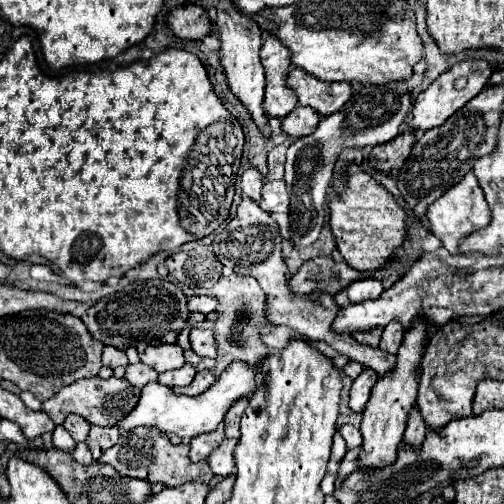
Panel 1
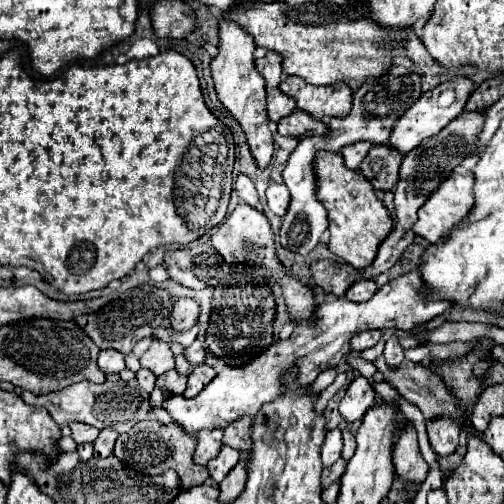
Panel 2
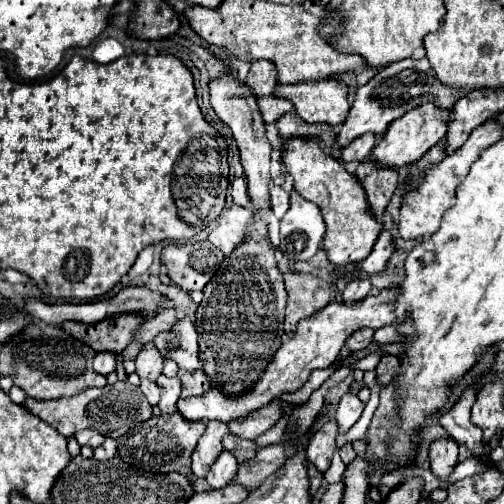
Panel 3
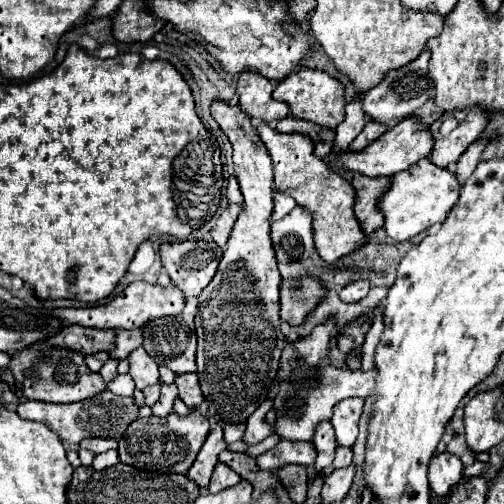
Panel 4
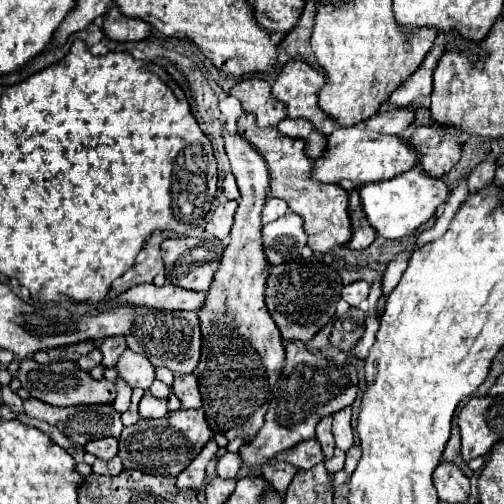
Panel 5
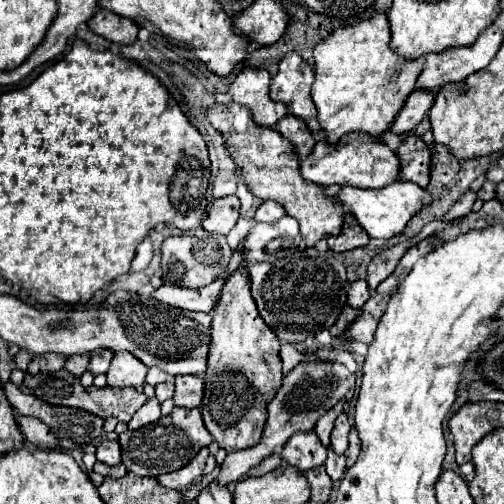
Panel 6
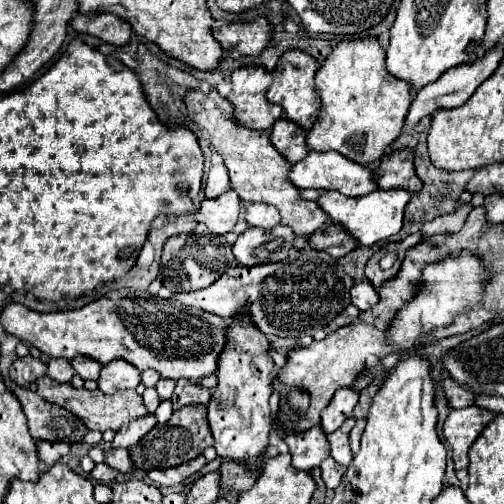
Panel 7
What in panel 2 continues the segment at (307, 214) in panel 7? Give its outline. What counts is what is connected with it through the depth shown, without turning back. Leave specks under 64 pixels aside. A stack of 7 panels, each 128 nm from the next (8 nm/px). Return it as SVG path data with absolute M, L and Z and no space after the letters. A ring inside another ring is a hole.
M318 152L314 158L314 172L318 180L316 198L328 210L330 252L354 268L366 268L376 258L376 248L382 244L384 236L388 236L388 232L394 228L394 220L390 218L384 204L376 198L372 184L368 184L358 170L344 166L342 154Z

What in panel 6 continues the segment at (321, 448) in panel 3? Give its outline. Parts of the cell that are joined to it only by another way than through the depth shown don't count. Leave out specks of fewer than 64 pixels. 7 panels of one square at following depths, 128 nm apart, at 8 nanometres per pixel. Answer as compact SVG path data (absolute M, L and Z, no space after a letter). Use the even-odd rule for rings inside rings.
M340 400L334 408L330 408L320 420L318 420L318 424L316 424L316 434L318 434L318 438L320 438L320 442L328 448L330 446L330 432L332 432L332 428L334 428L334 420L344 412L344 406L346 406L346 400Z

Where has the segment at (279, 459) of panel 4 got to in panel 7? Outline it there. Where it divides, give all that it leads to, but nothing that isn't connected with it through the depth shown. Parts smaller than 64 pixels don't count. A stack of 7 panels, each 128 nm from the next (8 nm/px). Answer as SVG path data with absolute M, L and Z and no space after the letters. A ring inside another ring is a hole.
M314 426L304 432L294 432L284 440L292 454L292 466L300 470L310 470L330 456L330 444L320 426Z

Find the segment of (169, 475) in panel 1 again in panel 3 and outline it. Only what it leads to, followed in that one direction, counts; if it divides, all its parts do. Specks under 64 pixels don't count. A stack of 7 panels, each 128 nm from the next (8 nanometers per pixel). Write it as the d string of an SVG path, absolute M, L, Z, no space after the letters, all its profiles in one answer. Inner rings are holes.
M178 412L176 414L162 414L152 416L144 424L136 424L124 436L118 438L118 456L134 468L142 468L146 472L180 472L192 478L190 470L190 456L198 444L198 438L204 434L204 422L190 422L184 420Z

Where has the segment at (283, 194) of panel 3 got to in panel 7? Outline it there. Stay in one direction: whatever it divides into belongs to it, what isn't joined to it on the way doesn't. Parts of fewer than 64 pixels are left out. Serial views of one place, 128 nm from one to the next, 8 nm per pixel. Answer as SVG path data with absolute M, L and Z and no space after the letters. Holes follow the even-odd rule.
M250 204L246 208L246 222L248 222L248 226L272 230L280 222L280 214L276 212L276 208L272 208L268 204Z

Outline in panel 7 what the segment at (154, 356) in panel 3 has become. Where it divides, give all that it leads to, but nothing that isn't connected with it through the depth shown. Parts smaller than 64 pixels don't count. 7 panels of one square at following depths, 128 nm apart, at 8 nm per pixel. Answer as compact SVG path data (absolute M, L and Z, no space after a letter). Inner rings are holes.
M114 360L112 364L102 366L96 382L104 394L114 394L116 390L136 388L140 384L140 370L132 368L126 360Z

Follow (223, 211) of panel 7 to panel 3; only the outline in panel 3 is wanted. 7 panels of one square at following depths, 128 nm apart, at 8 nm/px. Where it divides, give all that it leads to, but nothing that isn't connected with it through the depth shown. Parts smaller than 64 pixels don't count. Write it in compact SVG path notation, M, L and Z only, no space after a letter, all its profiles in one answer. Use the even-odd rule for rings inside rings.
M232 206L228 210L224 210L218 218L216 224L208 236L208 240L220 248L224 252L224 256L228 256L236 244L244 242L244 234L246 234L246 226L252 222L254 212L250 208L242 208L242 206Z

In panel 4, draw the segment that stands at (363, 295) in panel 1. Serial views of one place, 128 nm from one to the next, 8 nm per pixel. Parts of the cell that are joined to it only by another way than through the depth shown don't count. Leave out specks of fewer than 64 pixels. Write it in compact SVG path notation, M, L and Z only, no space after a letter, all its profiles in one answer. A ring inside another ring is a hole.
M358 280L358 282L352 282L352 284L344 286L340 290L340 298L344 302L358 302L368 294L368 290L370 290L370 282L368 280Z

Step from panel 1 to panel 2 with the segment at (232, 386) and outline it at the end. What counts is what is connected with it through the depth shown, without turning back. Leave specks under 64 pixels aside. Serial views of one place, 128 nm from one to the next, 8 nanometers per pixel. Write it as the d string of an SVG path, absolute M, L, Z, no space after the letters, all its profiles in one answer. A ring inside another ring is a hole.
M414 270L410 274L390 280L366 302L356 304L346 298L324 302L314 312L316 318L314 324L308 322L298 324L292 338L278 340L266 352L262 352L244 366L224 366L216 374L216 378L208 384L208 388L204 388L196 398L188 400L184 396L170 396L168 400L164 400L160 388L154 388L150 402L152 406L154 404L164 406L172 416L172 420L192 434L198 434L200 430L226 428L228 424L232 424L242 416L254 418L256 412L266 402L276 400L282 392L294 390L298 386L310 386L320 372L334 368L340 362L340 358L350 352L350 340L354 334L372 328L410 330L416 324L430 324L436 316L448 310L448 304L444 302L422 300L418 288L420 288L420 272Z

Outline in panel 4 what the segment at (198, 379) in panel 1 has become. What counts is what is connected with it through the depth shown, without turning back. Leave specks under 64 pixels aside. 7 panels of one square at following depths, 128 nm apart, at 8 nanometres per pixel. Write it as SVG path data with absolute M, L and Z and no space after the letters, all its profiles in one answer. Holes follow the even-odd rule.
M180 374L176 376L174 384L178 386L178 396L184 404L188 404L188 408L196 408L204 402L204 396L200 392L200 384L198 384L198 376L196 374Z

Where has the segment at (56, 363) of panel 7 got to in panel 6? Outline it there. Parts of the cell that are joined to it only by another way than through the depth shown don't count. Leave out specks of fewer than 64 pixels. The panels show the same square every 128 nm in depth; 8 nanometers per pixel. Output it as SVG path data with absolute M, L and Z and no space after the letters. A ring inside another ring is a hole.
M84 354L84 356L70 356L64 364L64 370L72 372L76 378L80 378L84 372L86 372L86 364L88 364L88 356L90 354Z

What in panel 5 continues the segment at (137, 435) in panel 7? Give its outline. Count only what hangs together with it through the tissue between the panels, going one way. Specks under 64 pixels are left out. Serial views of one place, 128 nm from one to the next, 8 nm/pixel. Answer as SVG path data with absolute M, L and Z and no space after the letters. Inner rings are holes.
M146 392L140 400L140 406L138 406L138 412L140 412L140 418L160 418L160 416L166 416L168 414L168 408L166 408L166 400L160 400L160 398L154 398L150 392Z

